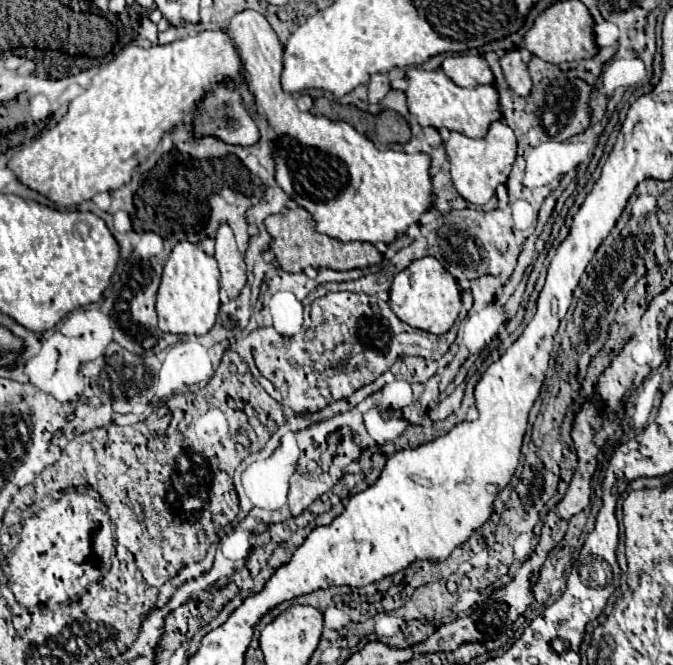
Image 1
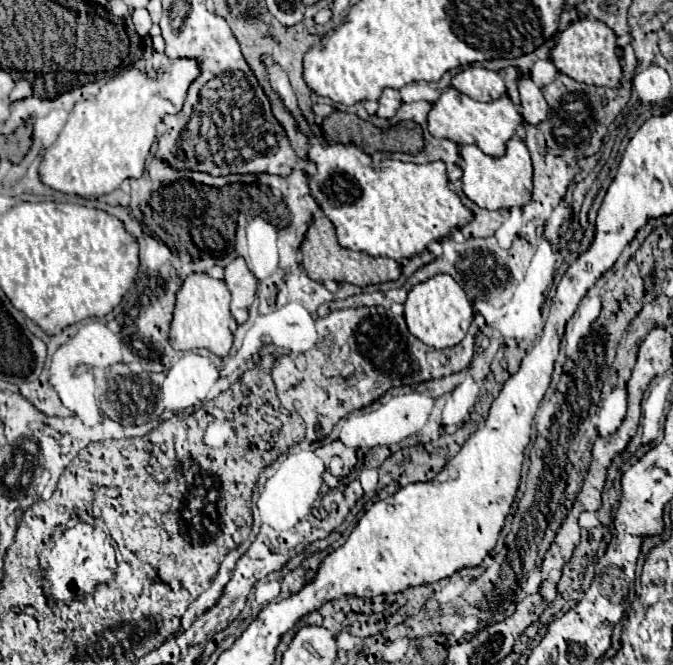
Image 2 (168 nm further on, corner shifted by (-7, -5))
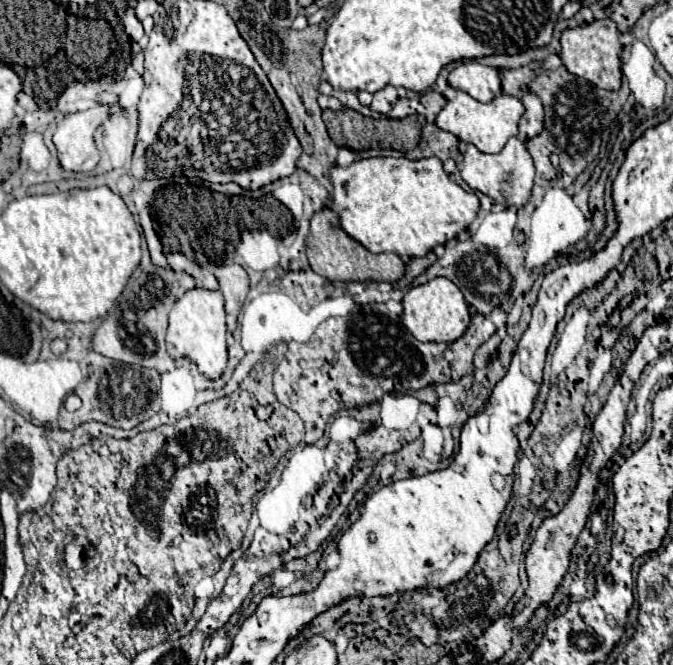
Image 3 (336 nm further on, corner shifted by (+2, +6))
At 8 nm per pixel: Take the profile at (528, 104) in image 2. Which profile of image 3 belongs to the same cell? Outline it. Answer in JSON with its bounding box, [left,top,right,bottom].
[517,89,543,141]

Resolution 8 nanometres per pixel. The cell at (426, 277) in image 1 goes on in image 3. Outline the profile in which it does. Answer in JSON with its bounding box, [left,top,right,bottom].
[401,277,471,343]

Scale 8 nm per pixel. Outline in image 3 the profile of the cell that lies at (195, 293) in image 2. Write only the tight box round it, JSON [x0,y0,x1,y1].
[167,287,227,377]

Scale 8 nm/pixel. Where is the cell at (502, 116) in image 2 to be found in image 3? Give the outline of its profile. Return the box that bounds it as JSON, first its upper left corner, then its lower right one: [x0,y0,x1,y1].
[435,91,525,153]

